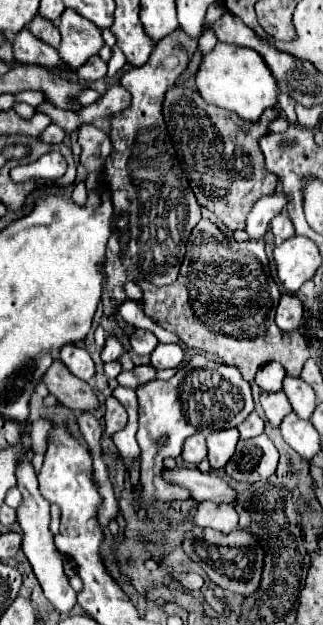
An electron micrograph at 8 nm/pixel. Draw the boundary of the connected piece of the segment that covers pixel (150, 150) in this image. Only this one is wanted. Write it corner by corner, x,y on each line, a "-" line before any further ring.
177,28
157,42
145,66
131,68
121,76
121,84
131,92
133,102
125,112
111,116
109,138
113,142
113,152
107,160
105,172
115,218
129,218
129,246
125,256
119,244
121,232
113,228
105,252
107,286
103,290
103,312
107,316
115,314
115,306
125,300
123,284
127,280
149,280
157,286
177,280
187,238
201,220
201,206
197,204
193,190
189,190
189,182
183,176
161,116
163,96
187,68
197,44
199,38
185,38
185,32

